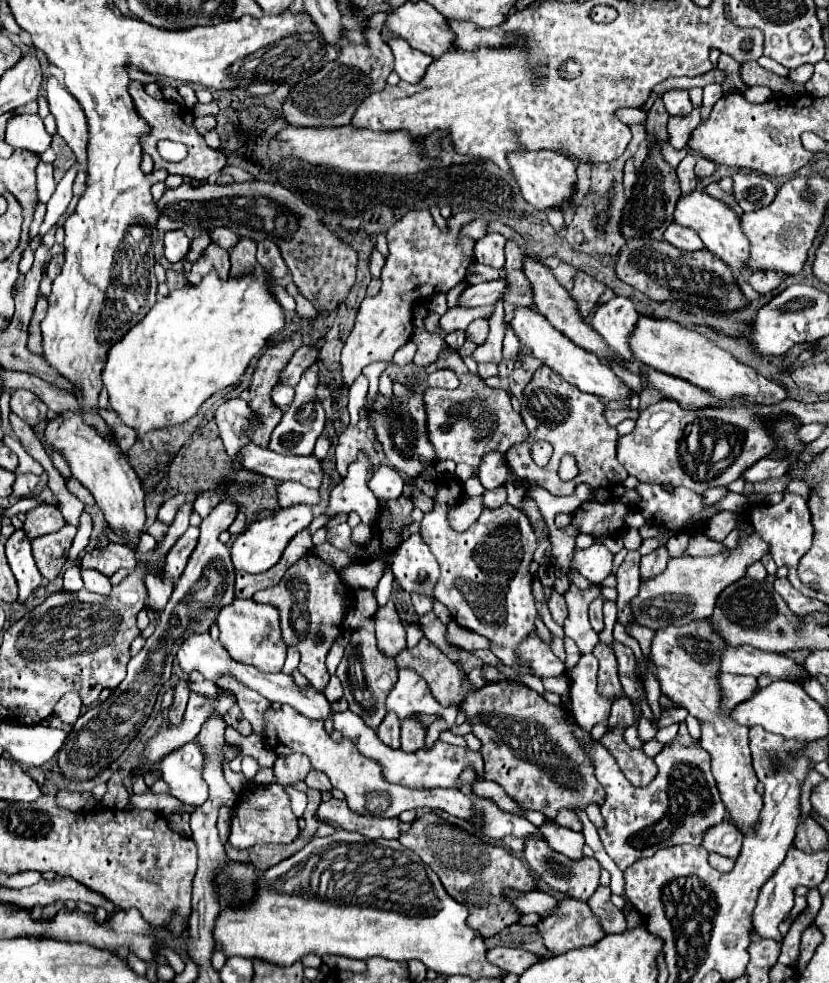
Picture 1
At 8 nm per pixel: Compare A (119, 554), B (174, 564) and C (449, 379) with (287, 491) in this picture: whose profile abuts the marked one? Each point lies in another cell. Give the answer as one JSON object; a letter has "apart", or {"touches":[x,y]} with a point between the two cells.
{"A":"apart","B":"apart","C":"apart"}

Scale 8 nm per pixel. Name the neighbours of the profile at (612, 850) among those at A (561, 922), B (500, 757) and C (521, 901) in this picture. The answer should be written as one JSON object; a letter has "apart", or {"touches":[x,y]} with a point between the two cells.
{"A":"apart","B":{"touches":[592,762]},"C":"apart"}

